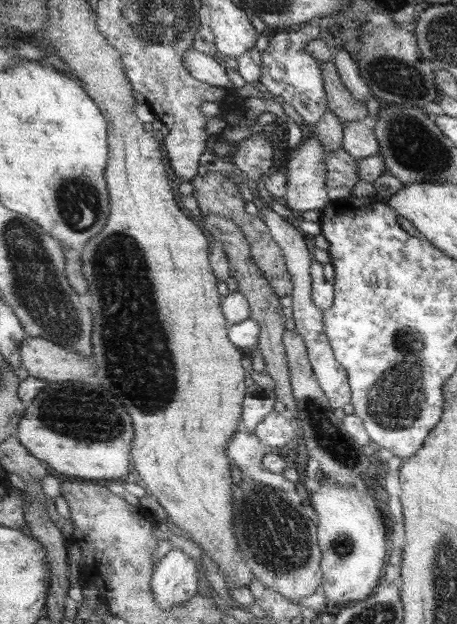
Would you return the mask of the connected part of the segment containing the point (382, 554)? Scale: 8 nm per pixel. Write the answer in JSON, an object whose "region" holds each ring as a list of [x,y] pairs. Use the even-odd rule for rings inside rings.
{"region":[[[322,476],[320,481],[320,491],[312,495],[312,503],[316,511],[320,513],[320,523],[318,523],[318,537],[320,537],[320,547],[323,554],[321,569],[323,570],[324,581],[320,589],[323,593],[334,601],[340,603],[341,608],[350,605],[352,602],[366,601],[375,593],[375,590],[383,579],[384,565],[388,557],[388,533],[382,521],[382,515],[376,507],[376,499],[373,497],[373,490],[366,486],[366,493],[361,494],[354,487],[346,487],[340,483],[330,483],[328,477]]]}

